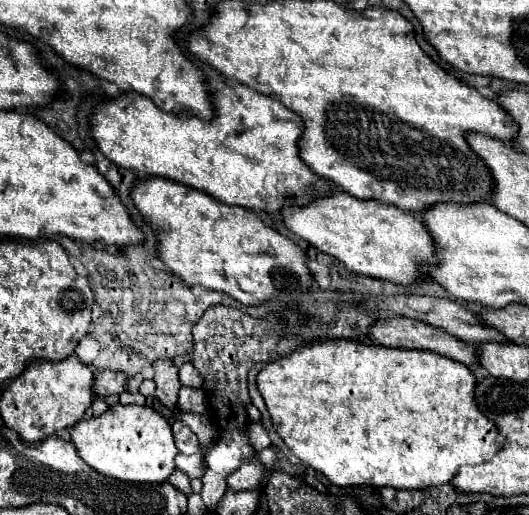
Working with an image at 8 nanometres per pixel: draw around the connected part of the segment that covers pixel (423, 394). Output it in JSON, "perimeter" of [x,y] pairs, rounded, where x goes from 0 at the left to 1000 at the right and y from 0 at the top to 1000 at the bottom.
{"perimeter":[[[605,658],[590,662],[548,689],[503,709],[488,728],[484,728],[484,748],[491,767],[499,771],[499,783],[507,790],[514,825],[522,841],[533,849],[533,856],[544,864],[544,872],[582,907],[605,915],[624,938],[658,946],[658,942],[703,942],[703,946],[745,946],[745,950],[805,950],[813,942],[832,942],[832,938],[851,938],[862,915],[881,903],[904,903],[922,895],[938,876],[949,868],[949,845],[938,837],[938,825],[907,802],[900,783],[892,783],[892,751],[900,748],[900,732],[885,713],[873,705],[862,705],[847,693],[832,693],[824,685],[809,682],[771,682],[771,678],[737,678],[722,670],[703,670],[703,666],[681,666],[669,658]]]}

